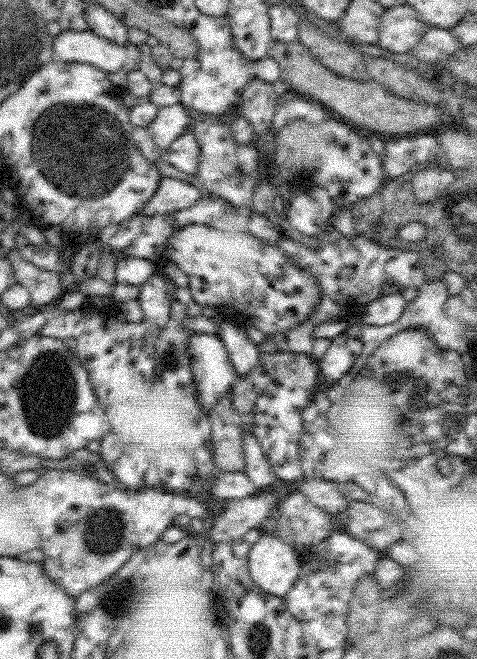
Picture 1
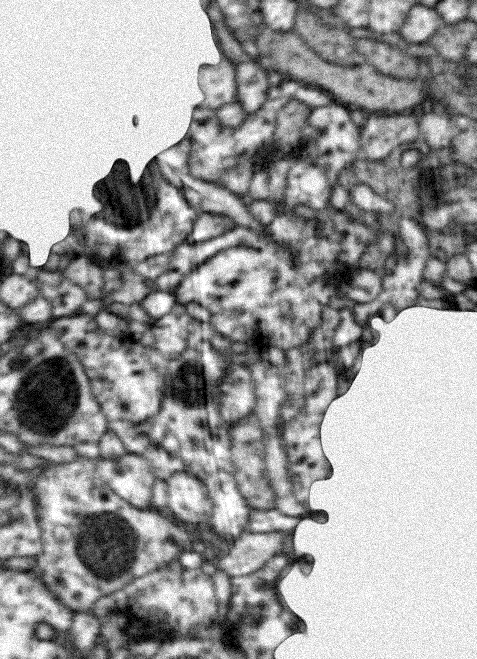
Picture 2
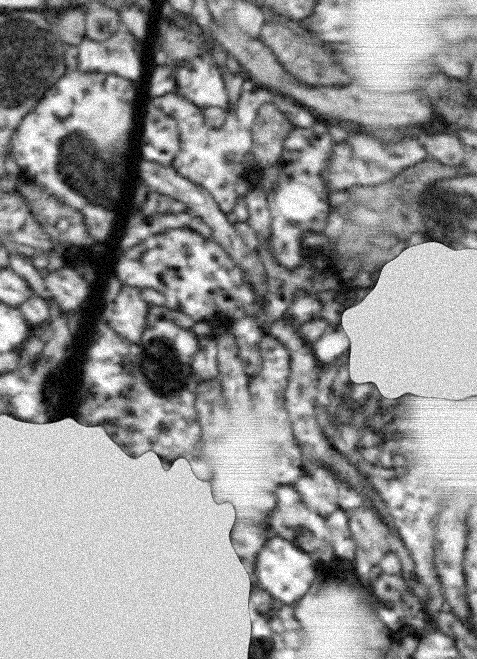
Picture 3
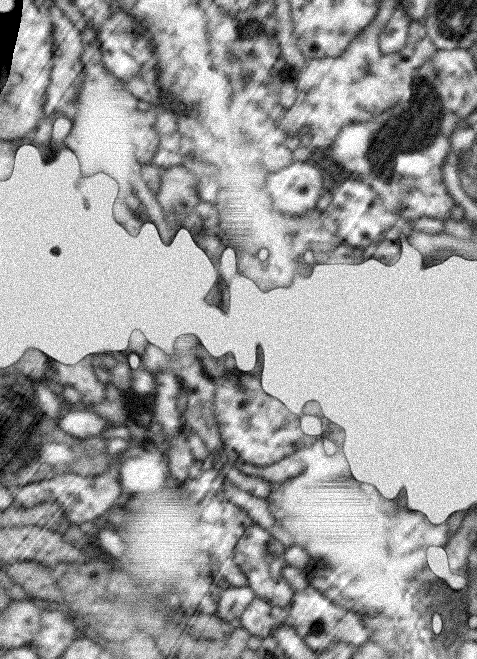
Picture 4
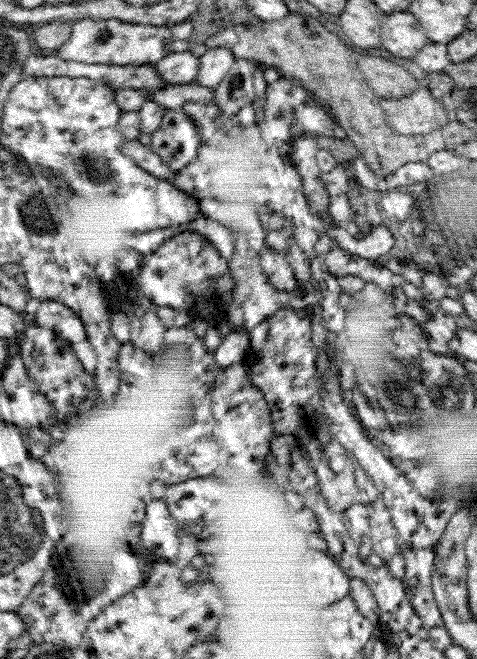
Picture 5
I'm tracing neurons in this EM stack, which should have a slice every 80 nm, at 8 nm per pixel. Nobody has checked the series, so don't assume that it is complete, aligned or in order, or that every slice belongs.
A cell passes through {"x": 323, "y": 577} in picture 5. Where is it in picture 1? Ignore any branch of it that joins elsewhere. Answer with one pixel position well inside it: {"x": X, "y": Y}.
{"x": 272, "y": 566}

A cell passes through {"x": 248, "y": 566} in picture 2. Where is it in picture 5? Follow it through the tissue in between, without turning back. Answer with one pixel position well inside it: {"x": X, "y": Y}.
{"x": 127, "y": 647}

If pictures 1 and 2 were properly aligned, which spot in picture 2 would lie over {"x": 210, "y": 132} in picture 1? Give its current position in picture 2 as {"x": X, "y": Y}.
{"x": 199, "y": 127}

